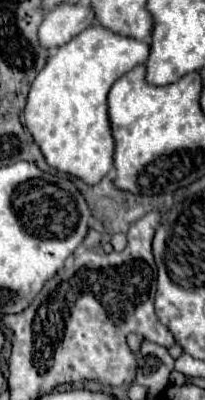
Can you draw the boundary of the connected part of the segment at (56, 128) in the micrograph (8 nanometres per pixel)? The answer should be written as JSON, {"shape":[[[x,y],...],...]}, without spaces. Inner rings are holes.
{"shape":[[[101,25],[87,27],[79,35],[75,35],[69,43],[61,45],[55,57],[49,57],[47,67],[37,75],[27,95],[27,107],[23,111],[23,125],[31,131],[31,135],[35,135],[35,141],[39,143],[51,167],[71,173],[89,185],[99,183],[111,171],[115,141],[113,141],[111,123],[109,123],[107,95],[113,83],[121,75],[125,75],[139,63],[145,63],[147,57],[149,57],[149,43],[137,41],[133,37],[123,37]]]}

